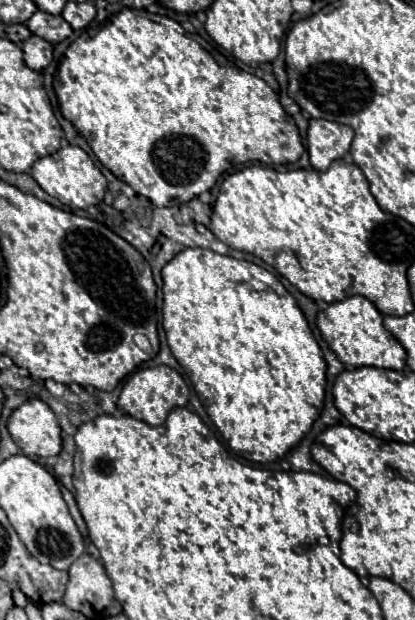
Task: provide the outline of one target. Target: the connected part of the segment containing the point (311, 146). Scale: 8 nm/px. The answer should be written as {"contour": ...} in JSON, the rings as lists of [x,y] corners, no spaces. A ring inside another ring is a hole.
{"contour":[[[309,120],[307,150],[311,166],[319,172],[327,170],[333,160],[343,158],[353,142],[353,130],[345,124],[329,120]]]}

